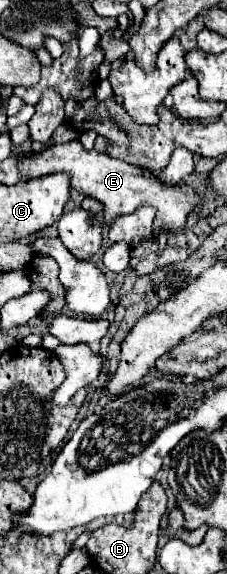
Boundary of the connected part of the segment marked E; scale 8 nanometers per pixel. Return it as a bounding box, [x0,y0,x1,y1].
[19,141,201,235]

